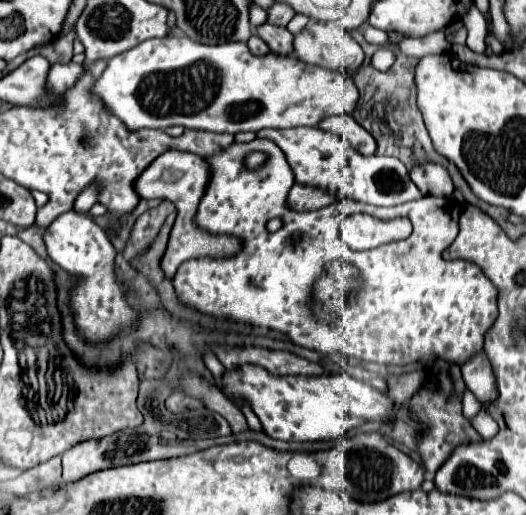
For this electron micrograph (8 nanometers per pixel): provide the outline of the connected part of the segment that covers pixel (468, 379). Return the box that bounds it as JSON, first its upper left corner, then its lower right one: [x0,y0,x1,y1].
[461,352,497,406]

